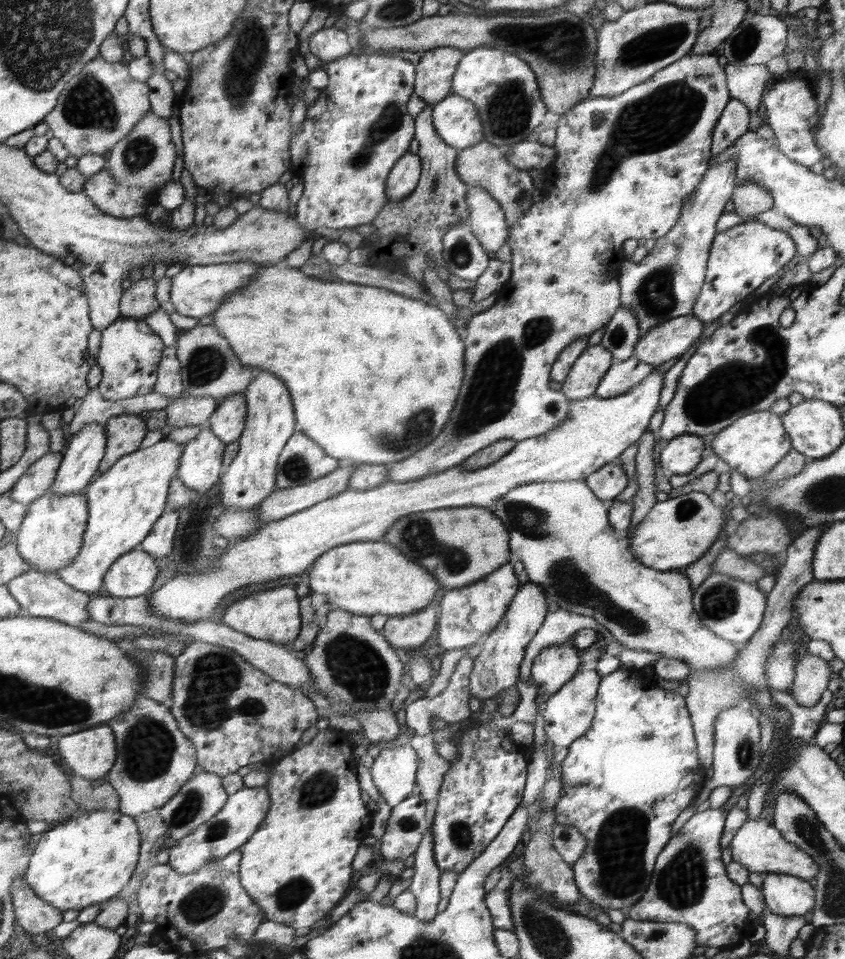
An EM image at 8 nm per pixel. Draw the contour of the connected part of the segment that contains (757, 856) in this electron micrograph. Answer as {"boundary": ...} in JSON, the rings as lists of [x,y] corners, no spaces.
{"boundary":[[[756,817],[748,821],[734,836],[730,844],[732,860],[739,862],[749,872],[763,872],[772,874],[791,874],[798,878],[812,880],[818,876],[819,863],[791,840],[785,839],[783,833],[766,819]]]}

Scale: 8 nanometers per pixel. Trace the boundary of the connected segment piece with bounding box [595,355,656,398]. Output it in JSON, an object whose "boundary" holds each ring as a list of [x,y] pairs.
{"boundary":[[[632,355],[628,360],[611,366],[599,388],[595,390],[595,395],[598,398],[612,398],[627,393],[650,377],[655,368],[655,365],[640,362],[639,358]]]}

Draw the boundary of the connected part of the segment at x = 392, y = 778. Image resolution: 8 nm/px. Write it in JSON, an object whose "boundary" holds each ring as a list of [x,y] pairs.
{"boundary":[[[410,743],[380,750],[369,770],[388,806],[394,808],[414,792],[420,764],[418,752]]]}

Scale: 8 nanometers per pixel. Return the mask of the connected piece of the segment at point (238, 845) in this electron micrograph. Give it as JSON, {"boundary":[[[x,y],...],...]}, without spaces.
{"boundary":[[[266,785],[256,788],[244,787],[244,790],[236,794],[230,794],[228,796],[228,804],[218,816],[208,820],[206,824],[200,826],[190,836],[178,840],[177,844],[169,849],[169,863],[182,874],[192,874],[202,870],[215,858],[226,858],[229,854],[234,853],[235,850],[242,849],[250,836],[262,824],[263,818],[266,818],[270,805],[269,792]]]}

